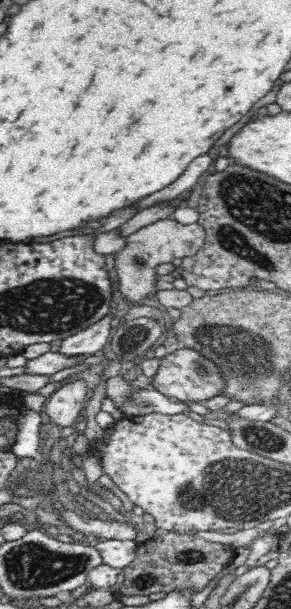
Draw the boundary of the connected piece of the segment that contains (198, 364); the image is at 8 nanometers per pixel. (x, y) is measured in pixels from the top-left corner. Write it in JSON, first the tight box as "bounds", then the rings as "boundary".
{"bounds":[152,347,225,402],"boundary":[[[176,347],[168,355],[160,359],[159,369],[152,377],[152,386],[171,399],[184,402],[200,402],[221,394],[225,382],[219,373],[219,368],[203,354],[191,348]]]}

